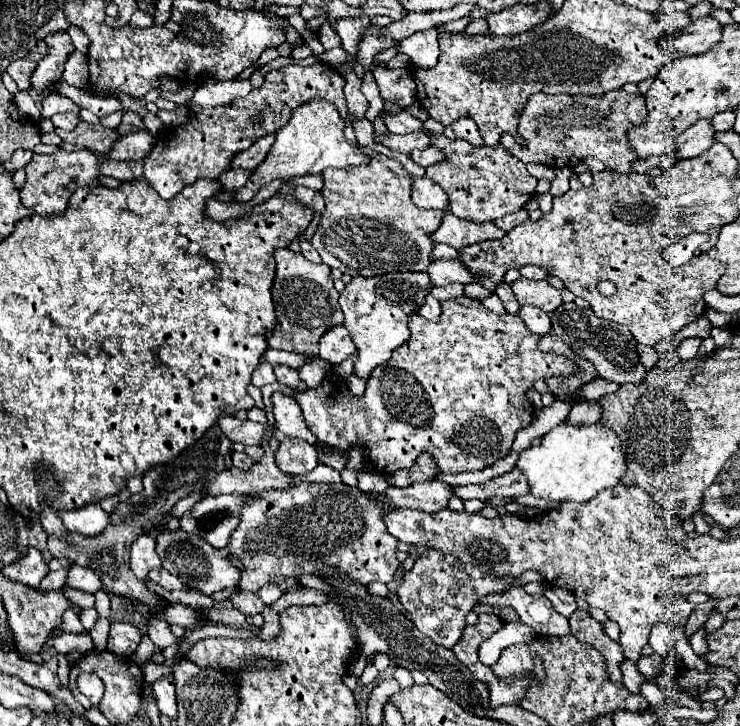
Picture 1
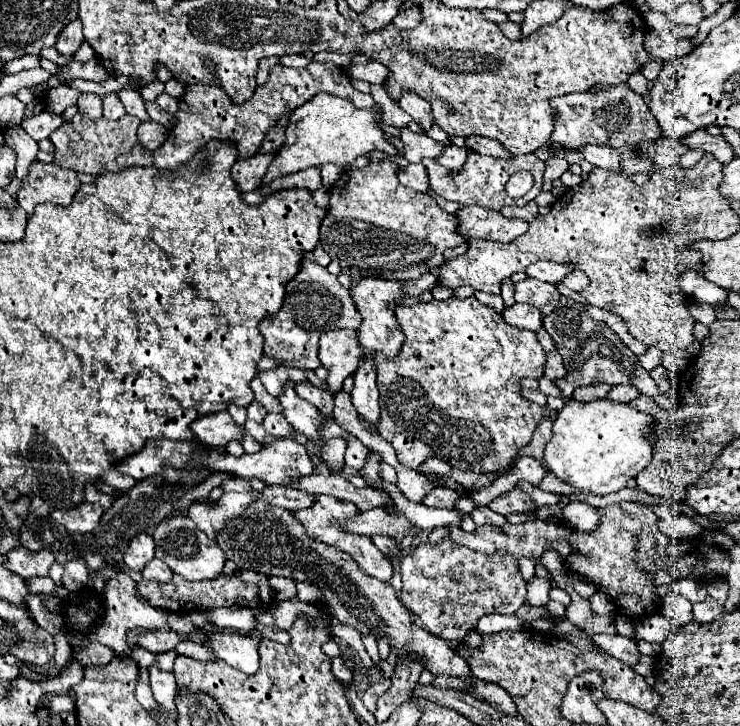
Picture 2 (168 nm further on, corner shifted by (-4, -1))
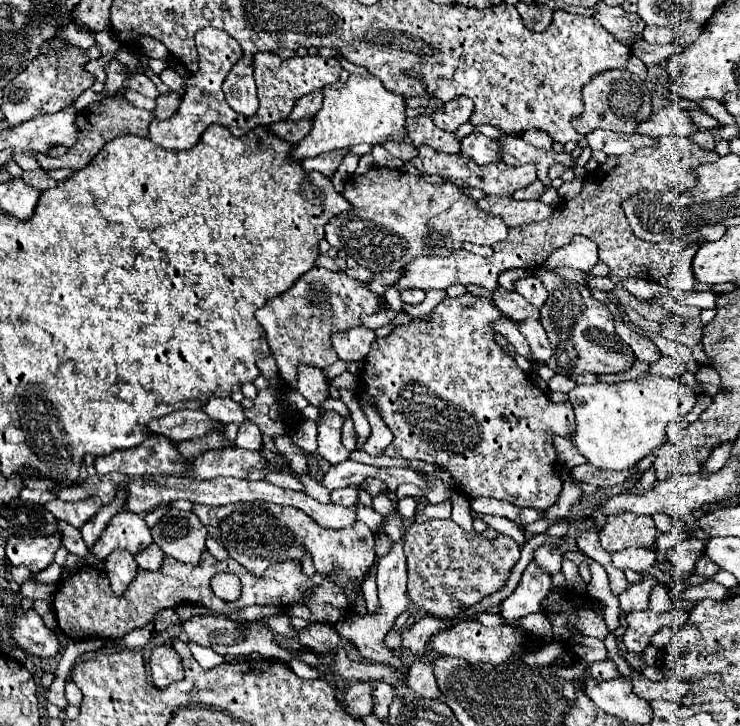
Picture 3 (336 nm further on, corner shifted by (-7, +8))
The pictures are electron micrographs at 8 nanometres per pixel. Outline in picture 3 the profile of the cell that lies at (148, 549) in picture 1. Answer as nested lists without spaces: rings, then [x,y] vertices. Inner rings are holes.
[[[120,512],[110,522],[98,542],[92,546],[92,556],[96,560],[104,560],[114,548],[124,548],[132,554],[144,550],[152,542],[150,528],[142,520],[142,516],[134,512]]]

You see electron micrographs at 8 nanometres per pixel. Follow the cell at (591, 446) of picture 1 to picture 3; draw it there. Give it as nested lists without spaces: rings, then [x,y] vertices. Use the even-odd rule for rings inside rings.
[[[644,372],[636,380],[576,386],[568,396],[576,412],[572,442],[592,466],[604,470],[626,470],[636,466],[644,456],[666,442],[666,426],[686,416],[696,402],[696,392],[688,388],[688,384],[678,378],[652,376],[650,372]]]

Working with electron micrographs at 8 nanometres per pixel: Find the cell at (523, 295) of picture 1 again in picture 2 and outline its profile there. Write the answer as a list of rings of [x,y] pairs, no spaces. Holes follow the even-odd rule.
[[[523,279],[515,283],[515,301],[517,303],[529,303],[537,307],[543,315],[549,315],[555,311],[559,303],[559,289],[555,283],[543,283],[539,279]]]

